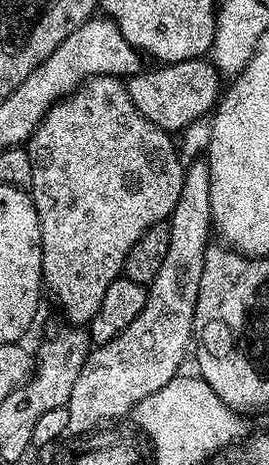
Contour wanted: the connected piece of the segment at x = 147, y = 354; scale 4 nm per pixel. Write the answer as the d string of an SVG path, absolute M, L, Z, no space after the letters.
M197 158L193 163L186 165L181 194L177 198L177 206L171 212L169 223L171 225L169 251L161 262L161 270L157 270L157 278L153 278L153 282L147 288L145 310L141 310L141 314L137 314L137 318L133 318L133 322L129 322L129 326L125 326L121 334L117 334L117 338L92 347L85 366L81 366L81 375L73 385L73 394L69 394L66 407L69 410L68 433L90 434L104 422L118 421L126 416L129 409L137 406L137 402L149 399L153 390L161 390L161 386L165 386L172 378L180 375L182 368L179 367L182 366L186 356L188 359L189 349L193 344L193 325L197 294L201 286L201 270L209 247L207 235L212 235L213 232L211 183L206 159Z

